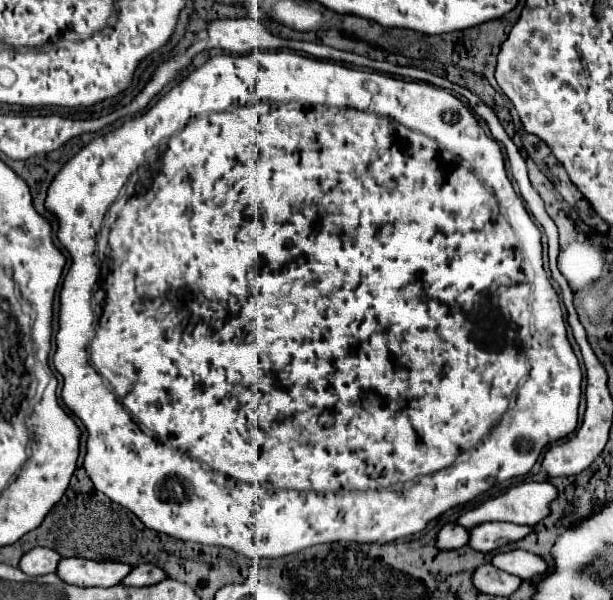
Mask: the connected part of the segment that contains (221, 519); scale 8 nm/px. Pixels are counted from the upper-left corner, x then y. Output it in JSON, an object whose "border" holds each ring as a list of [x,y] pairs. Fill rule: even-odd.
{"border":[[[256,49],[256,50],[255,50],[255,51],[253,51],[253,52],[251,52],[251,53],[249,53],[249,54],[248,54],[248,55],[215,55],[215,57],[211,57],[211,59],[209,59],[209,61],[205,61],[205,63],[203,63],[203,65],[201,65],[201,67],[197,67],[197,69],[195,69],[195,71],[191,71],[191,73],[189,73],[189,75],[187,75],[187,77],[185,77],[185,79],[183,79],[183,81],[181,81],[181,83],[177,83],[177,85],[175,85],[175,87],[171,87],[171,89],[169,89],[169,91],[167,91],[167,93],[165,93],[165,95],[161,95],[161,97],[159,97],[159,99],[157,99],[157,101],[155,101],[155,103],[153,103],[153,105],[151,105],[151,107],[149,107],[149,109],[147,109],[147,111],[145,111],[145,113],[137,113],[137,115],[135,115],[135,117],[131,117],[131,119],[127,119],[127,121],[125,121],[125,123],[123,123],[123,125],[121,125],[121,127],[117,127],[117,129],[113,129],[113,131],[109,131],[109,133],[105,133],[105,135],[101,135],[101,137],[97,137],[97,139],[93,139],[93,141],[89,141],[89,143],[87,143],[87,145],[85,145],[85,147],[83,147],[83,149],[81,149],[81,151],[79,151],[79,153],[77,153],[77,155],[73,155],[73,157],[71,157],[71,159],[69,159],[69,161],[67,161],[67,163],[65,163],[65,165],[63,165],[63,167],[61,167],[61,169],[59,169],[59,173],[57,173],[57,175],[55,175],[55,177],[53,177],[53,181],[51,181],[51,185],[49,185],[49,189],[47,189],[47,199],[45,199],[45,207],[47,207],[47,211],[51,211],[51,213],[55,213],[55,217],[57,217],[57,219],[59,219],[59,231],[57,231],[57,239],[59,239],[59,243],[61,243],[61,245],[63,245],[63,247],[65,247],[65,249],[67,249],[67,251],[69,251],[69,255],[71,255],[71,267],[69,267],[69,273],[67,273],[67,275],[65,275],[65,279],[63,279],[63,287],[61,287],[61,293],[59,293],[59,303],[61,303],[61,305],[59,305],[59,331],[57,331],[57,337],[55,337],[55,343],[57,343],[57,349],[55,349],[55,355],[53,355],[53,365],[55,365],[55,369],[57,369],[57,371],[59,371],[59,373],[61,373],[61,375],[63,375],[63,389],[61,389],[61,397],[63,397],[63,403],[65,403],[65,405],[67,405],[67,407],[69,407],[69,409],[71,409],[71,411],[73,411],[73,413],[75,413],[75,417],[79,417],[79,419],[81,419],[81,423],[83,423],[83,425],[85,425],[85,431],[87,431],[87,451],[85,451],[85,459],[83,459],[83,467],[85,467],[85,471],[87,471],[87,475],[89,475],[89,479],[91,479],[91,481],[93,481],[93,485],[95,485],[95,487],[97,487],[97,489],[99,489],[99,491],[101,491],[101,493],[105,493],[105,495],[107,495],[107,497],[109,497],[109,499],[113,499],[113,501],[115,501],[115,503],[119,503],[119,505],[121,505],[121,507],[125,507],[125,509],[129,509],[129,511],[133,511],[133,513],[135,513],[135,515],[137,515],[137,517],[139,517],[139,519],[141,519],[141,521],[143,521],[143,523],[145,523],[145,525],[147,525],[147,527],[149,527],[149,529],[153,529],[153,531],[159,531],[159,533],[167,533],[167,535],[171,535],[171,537],[177,537],[177,539],[183,539],[183,541],[193,541],[193,543],[203,543],[203,545],[219,545],[219,547],[229,547],[229,549],[233,549],[233,551],[235,551],[235,553],[239,553],[239,555],[245,555],[245,557],[249,557],[249,559],[259,559],[259,557],[273,557],[273,559],[275,559],[275,557],[285,557],[285,555],[291,555],[291,553],[297,553],[297,551],[303,551],[303,549],[307,549],[307,547],[313,547],[313,545],[319,545],[319,543],[335,543],[335,542],[357,542],[357,543],[389,543],[389,542],[393,542],[393,541],[395,541],[395,539],[399,539],[399,537],[407,537],[407,535],[413,535],[413,533],[419,533],[419,531],[423,531],[423,529],[425,529],[425,525],[427,525],[427,523],[429,523],[429,521],[431,521],[431,519],[435,519],[435,517],[439,517],[439,515],[441,515],[441,513],[445,513],[445,511],[447,511],[447,509],[451,509],[451,507],[455,507],[455,505],[461,505],[461,503],[467,503],[467,501],[471,501],[471,499],[473,499],[473,497],[477,497],[477,495],[481,495],[481,494],[482,494],[482,493],[485,493],[485,492],[486,492],[486,491],[489,491],[489,489],[491,489],[491,487],[493,487],[493,485],[497,485],[497,483],[501,483],[501,481],[505,481],[505,479],[513,479],[513,477],[519,477],[519,475],[525,475],[525,473],[527,473],[527,471],[531,471],[531,467],[533,467],[533,465],[535,465],[535,461],[537,461],[537,457],[539,457],[539,453],[541,453],[541,451],[543,451],[543,447],[545,447],[545,445],[549,445],[549,443],[551,443],[551,441],[557,441],[557,439],[563,439],[563,437],[567,437],[567,435],[569,435],[569,433],[573,433],[573,431],[575,431],[575,427],[577,427],[577,419],[579,419],[579,415],[577,415],[577,407],[579,407],[579,397],[581,397],[581,379],[583,379],[583,375],[581,375],[581,367],[579,367],[579,361],[577,361],[577,357],[575,357],[575,353],[573,353],[573,349],[571,349],[571,343],[569,343],[569,339],[567,339],[567,331],[565,331],[565,323],[563,323],[563,315],[561,315],[561,305],[559,305],[559,297],[557,297],[557,291],[555,291],[555,289],[553,289],[553,285],[551,285],[551,281],[549,281],[549,279],[547,279],[547,273],[546,273],[546,272],[545,272],[545,270],[544,270],[544,267],[543,267],[543,257],[542,257],[542,243],[541,243],[541,231],[539,231],[539,229],[537,229],[537,225],[535,225],[535,223],[533,223],[533,221],[531,221],[531,217],[529,217],[529,213],[527,213],[527,209],[525,209],[525,205],[523,205],[523,201],[521,201],[521,199],[519,199],[519,197],[517,197],[517,193],[515,193],[515,189],[513,189],[513,185],[511,185],[511,181],[509,181],[509,177],[507,177],[507,171],[505,171],[505,161],[503,161],[503,153],[501,153],[501,147],[499,147],[499,143],[497,143],[497,141],[495,141],[495,139],[491,139],[491,137],[487,137],[487,135],[485,135],[485,133],[483,133],[483,129],[481,129],[481,125],[479,125],[479,121],[477,121],[477,117],[475,117],[475,115],[473,115],[473,113],[471,113],[471,111],[469,111],[469,107],[467,107],[467,105],[465,105],[465,103],[463,103],[463,101],[461,101],[461,99],[459,99],[459,97],[455,97],[455,95],[453,95],[453,93],[449,93],[449,91],[443,91],[443,89],[439,89],[439,87],[435,87],[435,85],[429,85],[429,83],[423,83],[423,81],[405,81],[405,79],[399,79],[399,77],[389,77],[389,75],[385,75],[385,73],[377,73],[377,71],[363,71],[363,69],[355,69],[355,67],[345,67],[345,65],[341,65],[341,63],[333,63],[333,61],[321,61],[321,59],[313,59],[313,57],[307,57],[307,55],[303,55],[303,54],[301,54],[301,53],[299,53],[299,52],[295,52],[295,51],[293,51],[293,50],[289,50],[289,49],[284,49],[284,50],[280,50],[280,51],[278,51],[278,50],[266,50],[266,51],[259,51],[259,50],[257,50],[257,49]],[[163,163],[169,163],[169,171],[165,171],[165,169],[163,169]],[[127,179],[129,179],[129,187],[131,187],[131,185],[133,185],[133,191],[131,191],[131,195],[129,195],[129,197],[127,197],[127,201],[125,201],[125,205],[121,205],[121,207],[115,207],[115,213],[113,213],[113,215],[111,215],[111,217],[109,217],[109,221],[103,221],[103,217],[105,217],[105,213],[107,213],[107,209],[109,209],[109,207],[111,207],[111,203],[113,203],[113,201],[115,201],[115,199],[117,199],[117,195],[119,195],[119,191],[121,191],[121,187],[123,187],[123,185],[125,185],[125,183],[127,183]],[[92,291],[93,291],[93,301],[95,301],[95,311],[99,311],[99,313],[97,313],[97,329],[95,329],[95,324],[96,324],[96,316],[95,316],[95,313],[94,313],[94,312],[93,312],[93,309],[92,309],[92,308],[91,308],[91,300],[92,300]],[[483,327],[485,327],[485,333],[489,333],[489,331],[493,331],[493,329],[495,329],[495,337],[485,337],[485,333],[483,333]],[[513,395],[517,395],[517,399],[515,399],[515,401],[517,401],[517,403],[515,403],[515,407],[509,407],[509,405],[511,405],[511,399],[513,399]]]}

